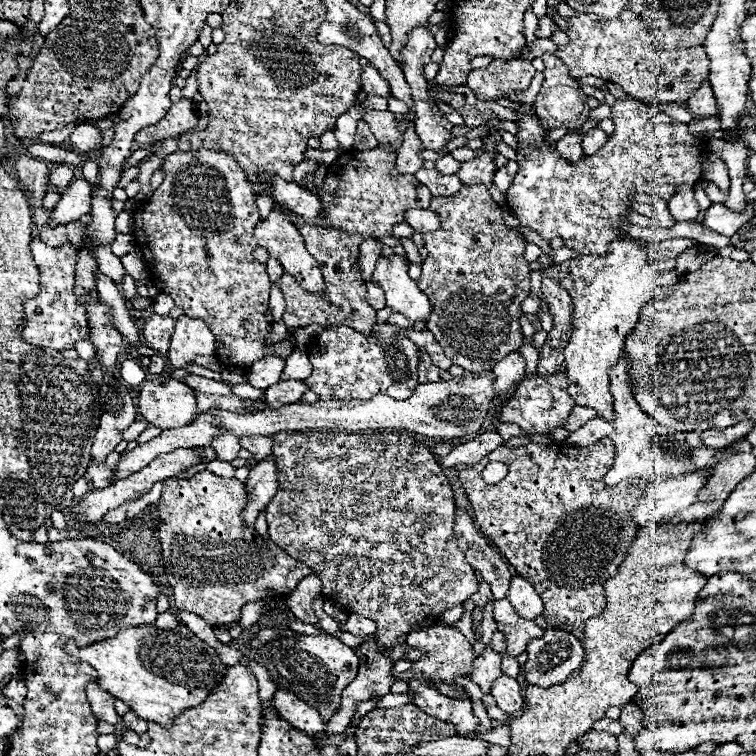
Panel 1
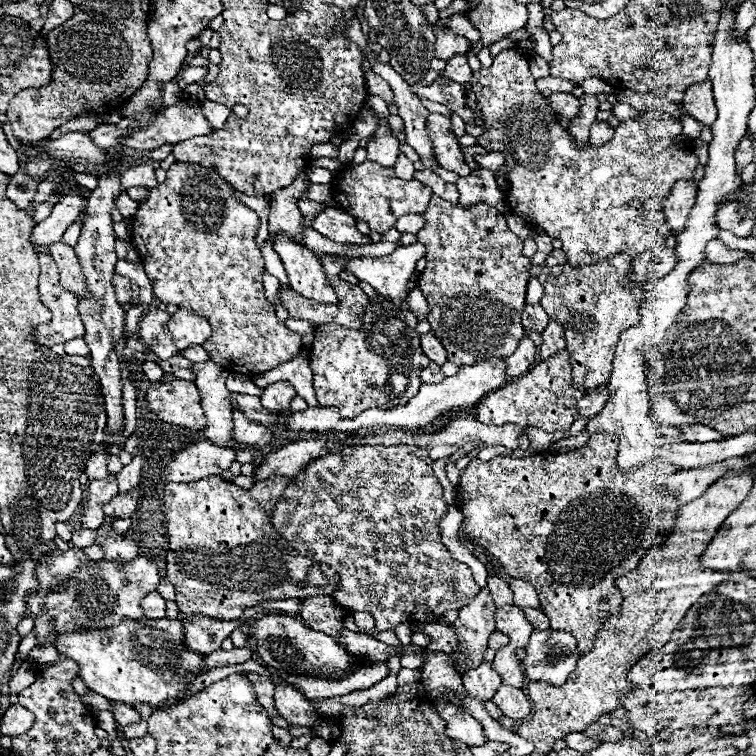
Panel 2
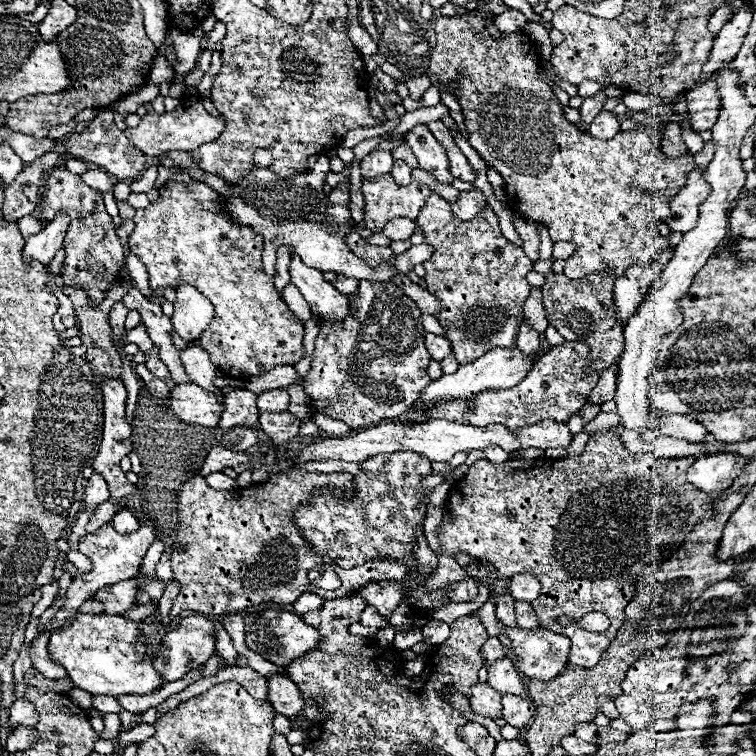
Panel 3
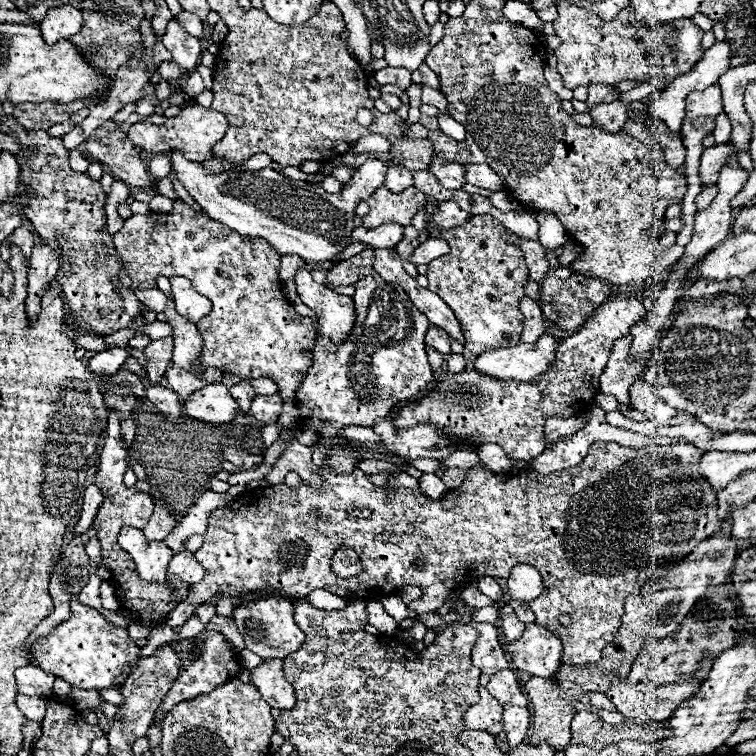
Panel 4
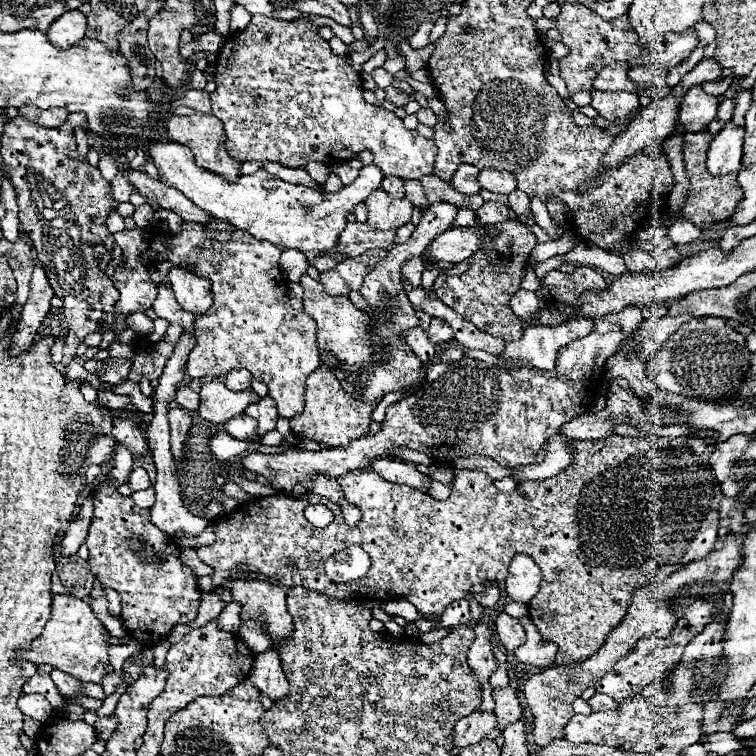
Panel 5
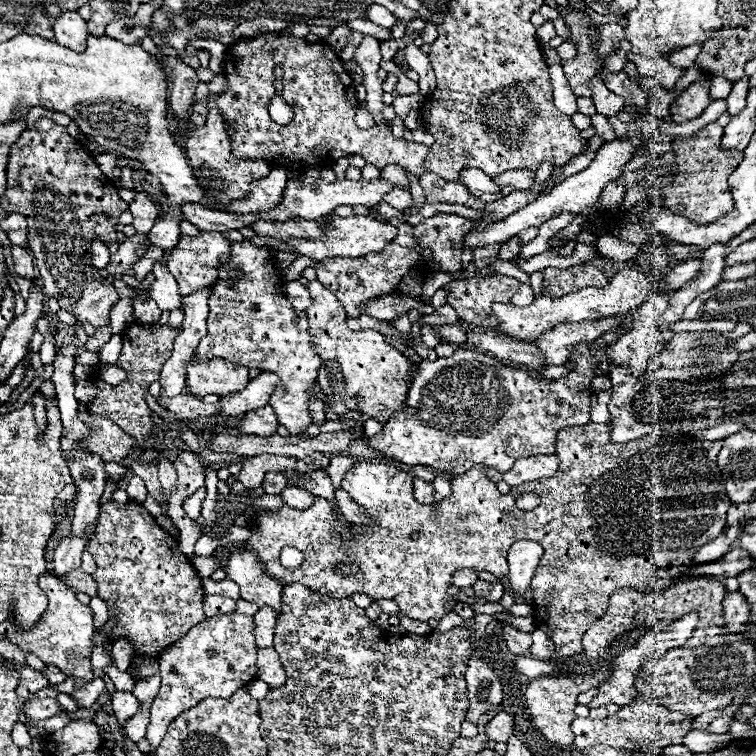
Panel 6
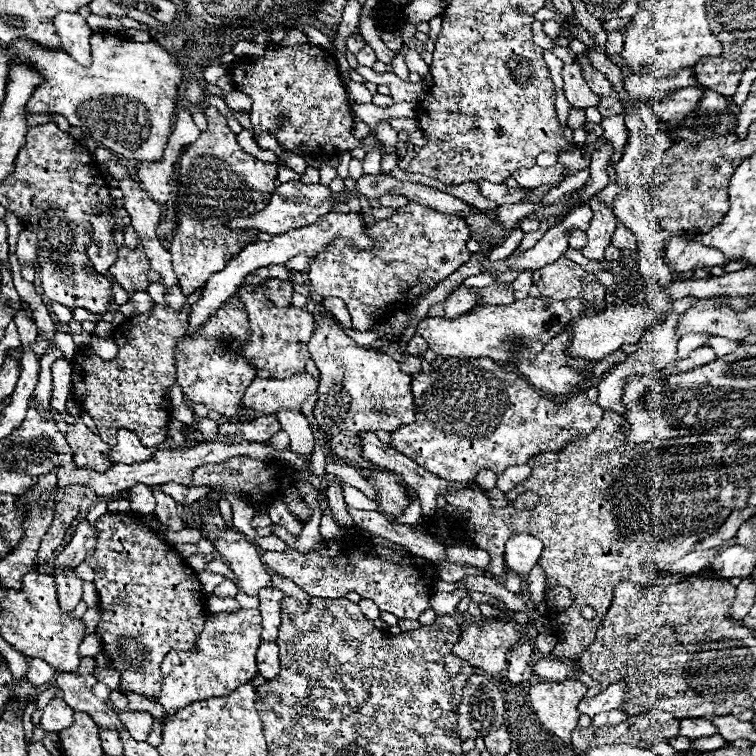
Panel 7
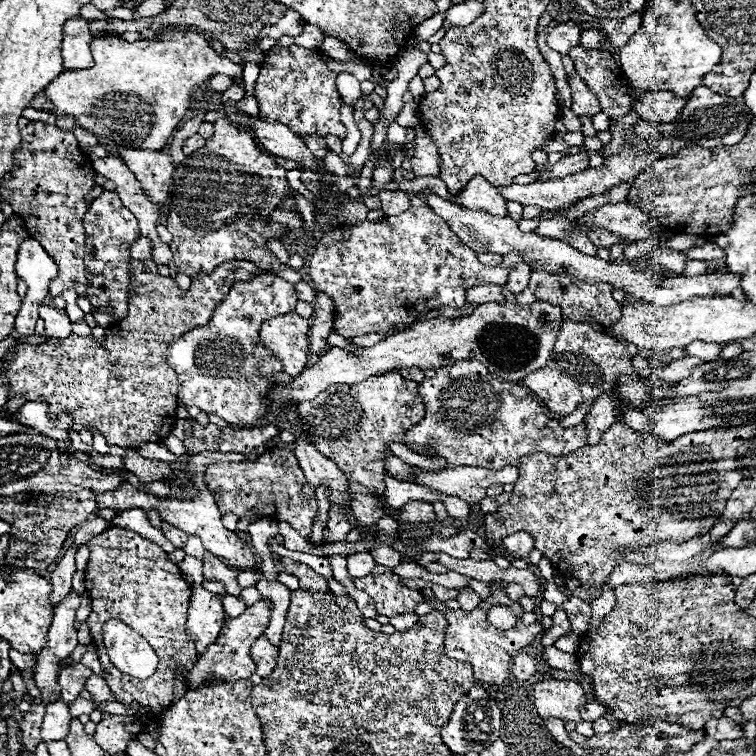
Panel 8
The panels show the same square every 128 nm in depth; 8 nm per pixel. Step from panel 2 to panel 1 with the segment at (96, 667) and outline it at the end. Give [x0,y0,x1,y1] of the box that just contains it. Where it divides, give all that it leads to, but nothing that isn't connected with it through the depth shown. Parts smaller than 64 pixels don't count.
[64,624,226,726]

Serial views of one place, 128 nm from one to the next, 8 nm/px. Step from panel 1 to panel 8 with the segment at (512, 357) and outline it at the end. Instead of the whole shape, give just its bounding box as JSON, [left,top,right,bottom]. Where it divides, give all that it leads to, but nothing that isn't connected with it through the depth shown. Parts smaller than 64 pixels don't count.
[506,262,532,294]

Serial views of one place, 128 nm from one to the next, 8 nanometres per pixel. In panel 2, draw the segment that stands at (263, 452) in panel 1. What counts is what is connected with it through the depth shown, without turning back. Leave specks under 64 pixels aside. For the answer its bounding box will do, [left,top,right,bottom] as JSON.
[232,410,272,446]

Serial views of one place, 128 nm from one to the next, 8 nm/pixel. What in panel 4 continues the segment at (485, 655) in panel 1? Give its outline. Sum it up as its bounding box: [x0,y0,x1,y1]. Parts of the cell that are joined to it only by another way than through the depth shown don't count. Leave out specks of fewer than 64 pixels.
[462,688,502,730]

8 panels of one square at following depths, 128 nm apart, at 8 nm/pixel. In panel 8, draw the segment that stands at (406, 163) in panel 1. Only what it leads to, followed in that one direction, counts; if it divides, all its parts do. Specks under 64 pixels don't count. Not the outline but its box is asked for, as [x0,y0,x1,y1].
[380,190,410,216]

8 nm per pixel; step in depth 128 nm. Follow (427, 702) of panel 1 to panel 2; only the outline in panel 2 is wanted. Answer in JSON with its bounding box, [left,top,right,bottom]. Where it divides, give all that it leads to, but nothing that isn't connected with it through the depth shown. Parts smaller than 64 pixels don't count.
[432,702,488,746]

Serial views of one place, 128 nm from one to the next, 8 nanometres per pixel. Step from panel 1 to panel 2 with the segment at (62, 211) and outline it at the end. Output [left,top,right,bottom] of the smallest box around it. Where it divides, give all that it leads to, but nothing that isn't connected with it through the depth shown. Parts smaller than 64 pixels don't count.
[30,192,86,250]

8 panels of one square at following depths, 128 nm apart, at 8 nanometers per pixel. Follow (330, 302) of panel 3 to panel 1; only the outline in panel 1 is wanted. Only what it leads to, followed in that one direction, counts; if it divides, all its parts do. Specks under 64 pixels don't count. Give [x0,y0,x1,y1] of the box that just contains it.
[254,210,326,294]

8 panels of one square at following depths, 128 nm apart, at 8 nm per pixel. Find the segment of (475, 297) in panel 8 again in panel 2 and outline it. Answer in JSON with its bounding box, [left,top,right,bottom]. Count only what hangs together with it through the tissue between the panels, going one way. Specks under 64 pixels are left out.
[420,332,446,364]

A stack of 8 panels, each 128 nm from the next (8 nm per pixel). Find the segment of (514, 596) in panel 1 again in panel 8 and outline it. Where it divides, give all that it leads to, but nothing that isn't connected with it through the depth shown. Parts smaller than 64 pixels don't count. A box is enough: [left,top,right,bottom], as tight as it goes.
[502,532,534,558]

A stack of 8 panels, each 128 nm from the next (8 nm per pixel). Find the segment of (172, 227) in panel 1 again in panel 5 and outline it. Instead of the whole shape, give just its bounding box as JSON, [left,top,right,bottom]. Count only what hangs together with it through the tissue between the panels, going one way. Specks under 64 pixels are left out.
[112,222,320,420]

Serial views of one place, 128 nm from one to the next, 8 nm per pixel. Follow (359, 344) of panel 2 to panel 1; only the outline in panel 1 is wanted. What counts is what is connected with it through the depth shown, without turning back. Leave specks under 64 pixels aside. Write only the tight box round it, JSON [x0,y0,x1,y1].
[306,322,420,400]

